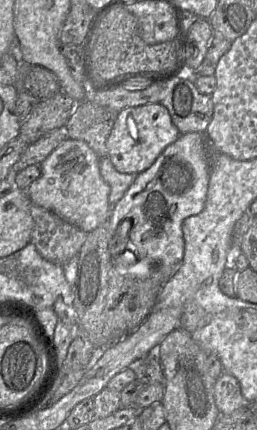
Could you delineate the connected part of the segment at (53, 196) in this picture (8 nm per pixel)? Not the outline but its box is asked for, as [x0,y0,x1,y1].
[26,140,111,233]

